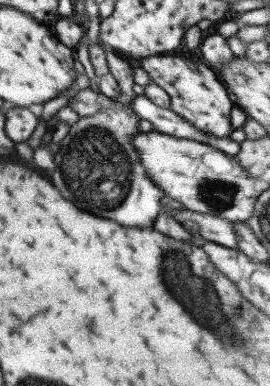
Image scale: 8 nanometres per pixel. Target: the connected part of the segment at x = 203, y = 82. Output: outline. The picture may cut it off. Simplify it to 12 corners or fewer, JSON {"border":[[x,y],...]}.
{"border":[[166,54],[144,58],[170,110],[217,139],[234,129],[215,69]]}

